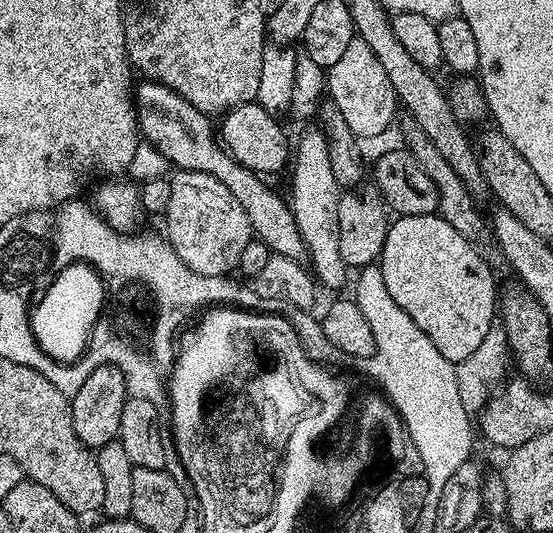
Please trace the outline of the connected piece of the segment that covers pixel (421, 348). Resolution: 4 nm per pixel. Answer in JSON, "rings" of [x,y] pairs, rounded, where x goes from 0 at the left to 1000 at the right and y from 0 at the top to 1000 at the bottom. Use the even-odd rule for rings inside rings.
{"rings":[[[684,495],[658,497],[647,507],[649,529],[642,535],[642,550],[638,561],[653,576],[653,583],[660,591],[660,598],[667,606],[667,614],[675,614],[675,636],[678,645],[675,660],[669,664],[667,677],[678,683],[678,694],[673,696],[671,707],[687,722],[691,735],[702,752],[712,760],[722,773],[722,780],[729,784],[729,797],[736,803],[736,816],[747,842],[758,848],[758,865],[765,871],[761,887],[774,899],[774,914],[787,917],[787,925],[799,925],[799,916],[812,897],[826,884],[826,876],[839,872],[854,856],[852,852],[852,790],[855,797],[854,777],[844,773],[843,764],[834,756],[834,734],[826,734],[826,704],[823,702],[823,685],[812,674],[805,674],[805,666],[797,666],[797,659],[790,659],[790,651],[783,651],[783,636],[776,636],[776,629],[769,629],[769,621],[761,621],[761,614],[754,614],[754,606],[747,606],[747,598],[740,598],[740,591],[732,591],[732,583],[725,583],[725,576],[718,576],[718,568],[711,563],[711,553],[703,553],[703,538],[696,538],[696,516],[689,516]]]}

